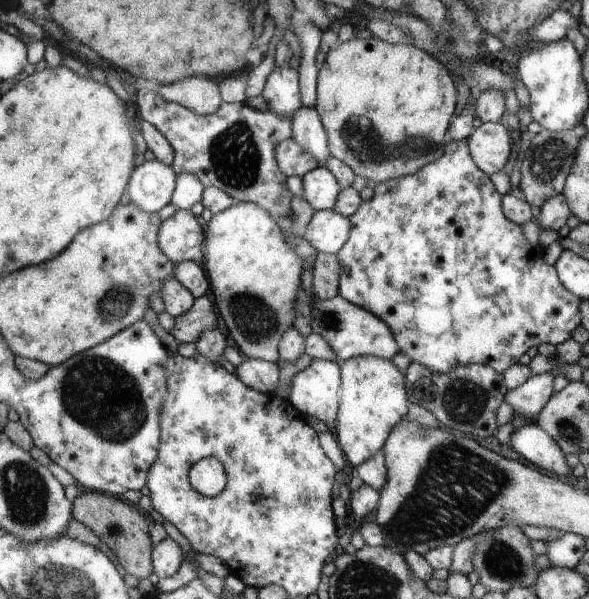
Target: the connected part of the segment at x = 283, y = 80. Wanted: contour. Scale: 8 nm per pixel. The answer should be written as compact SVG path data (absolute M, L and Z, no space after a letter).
M281 65L274 67L272 73L269 74L262 90L263 98L269 104L269 110L276 113L288 114L293 116L298 108L304 106L300 93L300 80L298 69L292 68L290 65Z

